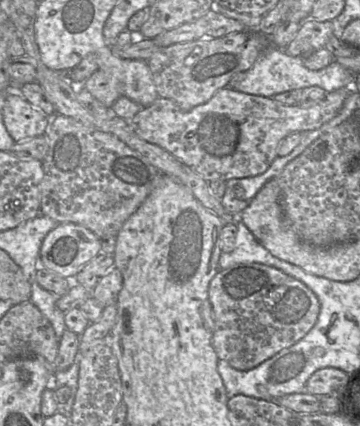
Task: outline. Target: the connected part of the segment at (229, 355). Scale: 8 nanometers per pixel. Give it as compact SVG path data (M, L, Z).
M241 263L219 270L209 285L214 332L212 345L219 360L248 371L301 340L316 324L320 303L301 281L261 263Z

